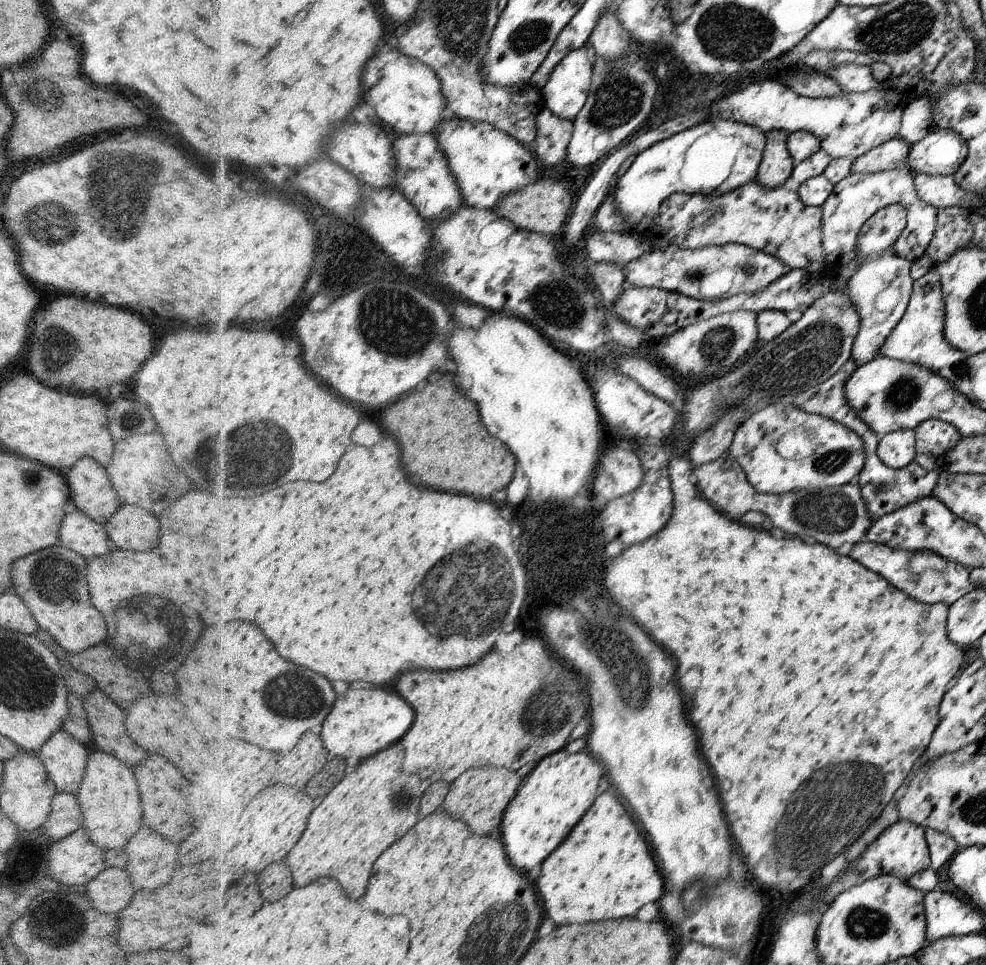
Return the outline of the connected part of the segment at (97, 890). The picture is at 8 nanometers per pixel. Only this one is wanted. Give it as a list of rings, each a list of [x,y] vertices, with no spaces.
[[[108,867],[86,885],[92,906],[104,914],[118,914],[124,910],[136,891],[126,868]]]

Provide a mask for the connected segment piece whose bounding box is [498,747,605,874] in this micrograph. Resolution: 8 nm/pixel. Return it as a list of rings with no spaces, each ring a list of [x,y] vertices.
[[[563,747],[545,756],[522,780],[503,814],[499,835],[504,838],[512,866],[527,874],[562,844],[580,818],[595,804],[598,782],[604,774],[600,759],[586,749],[569,754]]]

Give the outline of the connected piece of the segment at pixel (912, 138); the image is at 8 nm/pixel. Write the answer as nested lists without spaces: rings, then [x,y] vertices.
[[[927,96],[910,99],[902,113],[902,122],[898,137],[903,138],[910,146],[920,142],[926,134],[935,129],[932,120],[932,100]]]

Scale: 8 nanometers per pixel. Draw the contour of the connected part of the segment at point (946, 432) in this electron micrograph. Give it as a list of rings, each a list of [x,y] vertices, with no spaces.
[[[936,419],[922,422],[914,431],[916,455],[942,456],[948,450],[953,450],[961,438],[955,426]]]

